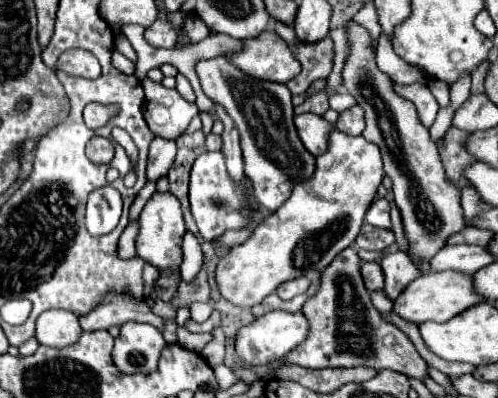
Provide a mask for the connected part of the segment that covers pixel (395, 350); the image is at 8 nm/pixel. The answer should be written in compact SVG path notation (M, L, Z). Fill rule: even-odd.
M354 248L342 250L334 262L322 272L320 290L308 298L302 306L302 314L308 320L308 336L296 346L286 362L304 368L356 368L368 366L374 370L394 370L408 378L428 378L428 364L418 354L410 338L380 318L380 312L372 306L370 294L360 276L360 258Z

